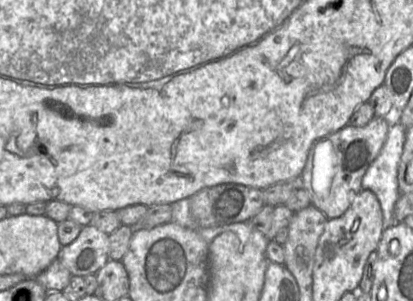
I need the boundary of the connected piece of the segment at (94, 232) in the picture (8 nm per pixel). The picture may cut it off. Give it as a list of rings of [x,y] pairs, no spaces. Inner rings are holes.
[[[92,224],[83,226],[74,242],[62,247],[58,259],[72,275],[96,274],[109,258],[109,235]]]

